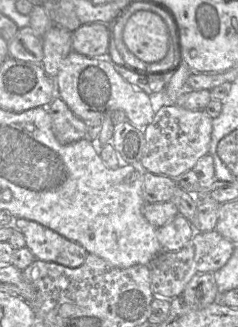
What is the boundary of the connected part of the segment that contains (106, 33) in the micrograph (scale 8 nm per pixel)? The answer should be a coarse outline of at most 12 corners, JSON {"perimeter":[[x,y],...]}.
{"perimeter":[[84,24],[72,33],[72,51],[108,54],[108,24]]}

